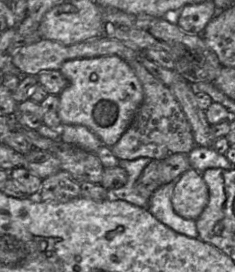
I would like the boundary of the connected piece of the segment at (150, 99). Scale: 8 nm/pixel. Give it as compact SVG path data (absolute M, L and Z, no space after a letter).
M140 61L127 62L142 84L144 98L127 130L118 142L110 147L113 155L119 160L135 160L140 157L162 160L176 153L188 154L196 146L193 133L184 112L169 87L147 71Z

